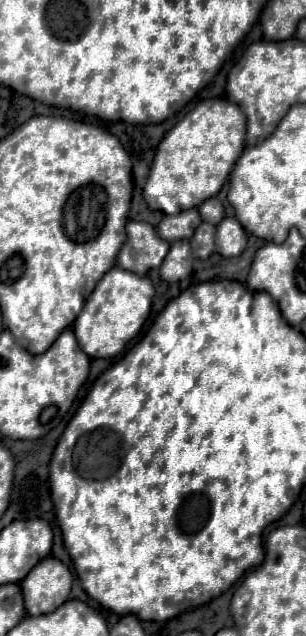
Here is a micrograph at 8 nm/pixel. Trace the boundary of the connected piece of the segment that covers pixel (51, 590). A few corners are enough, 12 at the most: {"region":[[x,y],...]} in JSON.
{"region":[[43,558],[21,582],[27,614],[67,600],[71,570]]}

